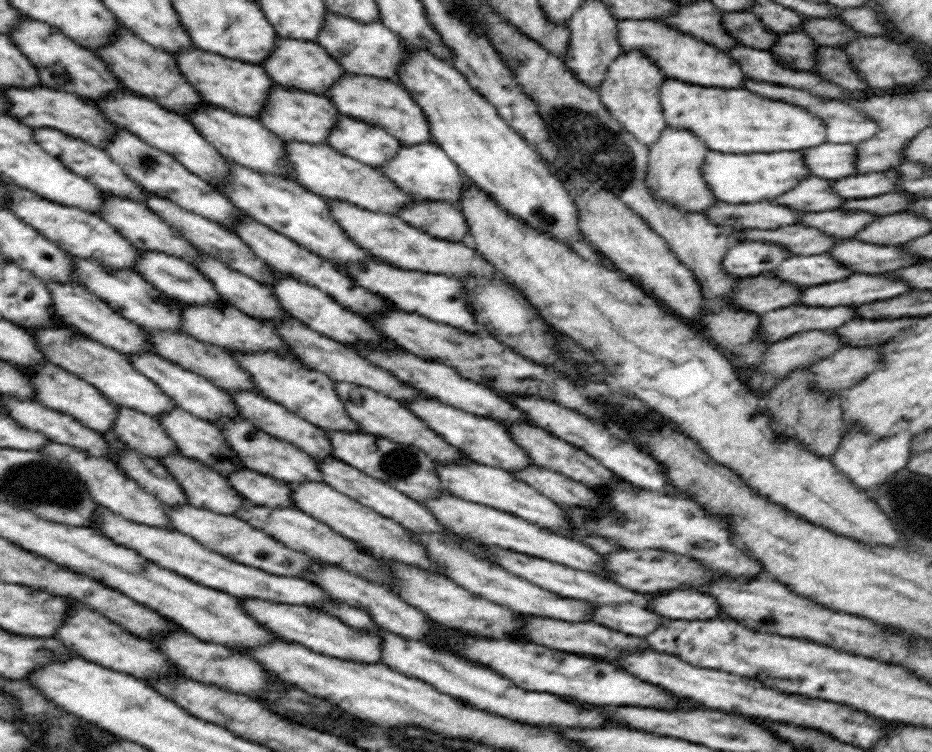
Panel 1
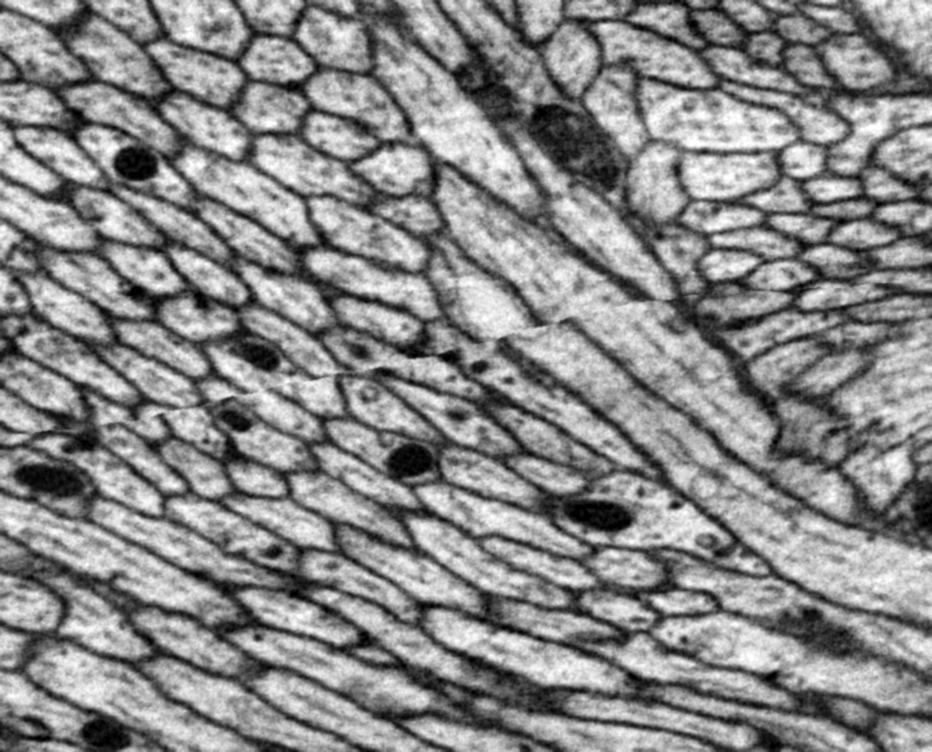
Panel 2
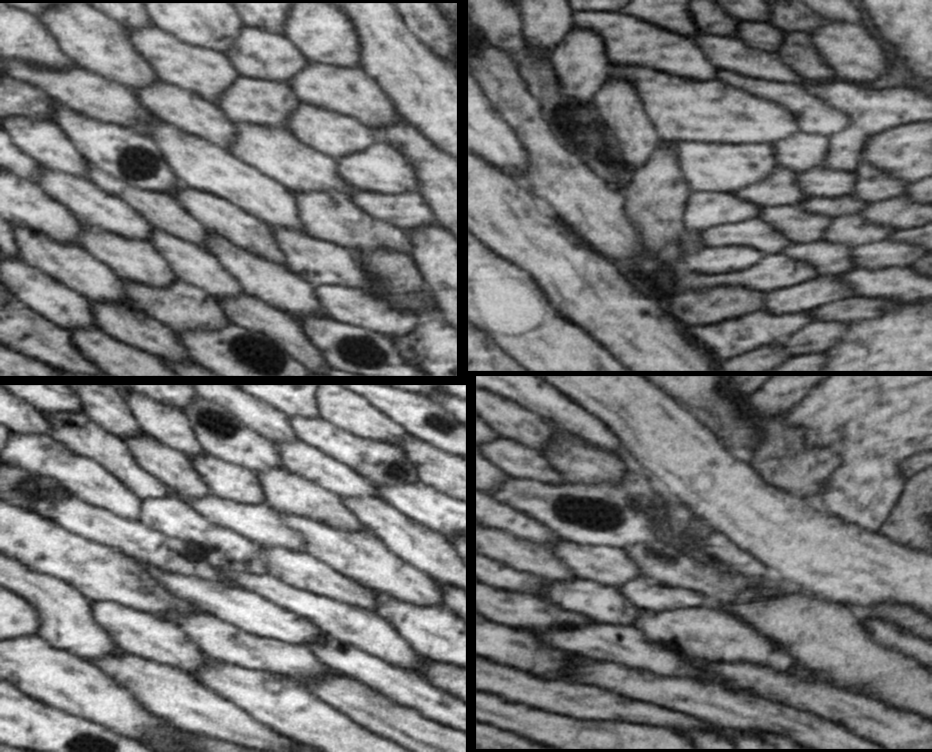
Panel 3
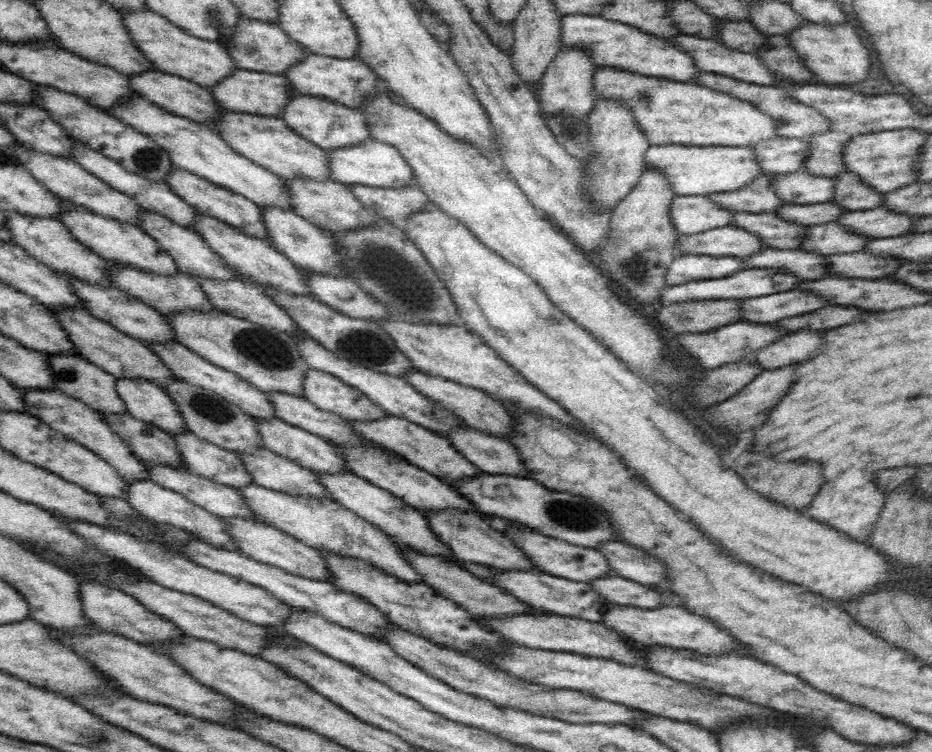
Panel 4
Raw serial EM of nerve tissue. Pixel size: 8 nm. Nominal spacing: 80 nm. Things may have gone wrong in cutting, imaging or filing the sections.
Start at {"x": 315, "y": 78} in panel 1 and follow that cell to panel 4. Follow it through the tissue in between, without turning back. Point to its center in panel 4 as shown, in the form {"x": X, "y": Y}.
{"x": 258, "y": 46}

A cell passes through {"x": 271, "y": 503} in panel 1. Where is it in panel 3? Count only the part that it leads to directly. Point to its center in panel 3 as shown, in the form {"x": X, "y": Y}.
{"x": 226, "y": 480}

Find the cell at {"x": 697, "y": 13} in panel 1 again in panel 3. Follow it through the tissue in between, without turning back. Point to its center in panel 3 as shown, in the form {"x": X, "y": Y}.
{"x": 671, "y": 10}

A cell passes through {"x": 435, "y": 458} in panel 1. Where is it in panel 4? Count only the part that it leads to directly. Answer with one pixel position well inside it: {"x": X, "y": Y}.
{"x": 322, "y": 389}

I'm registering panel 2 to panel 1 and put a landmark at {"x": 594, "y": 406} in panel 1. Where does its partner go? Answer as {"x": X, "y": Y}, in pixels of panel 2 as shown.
{"x": 606, "y": 404}

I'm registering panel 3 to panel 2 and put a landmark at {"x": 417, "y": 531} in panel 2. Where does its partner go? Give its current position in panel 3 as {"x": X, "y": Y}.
{"x": 405, "y": 542}

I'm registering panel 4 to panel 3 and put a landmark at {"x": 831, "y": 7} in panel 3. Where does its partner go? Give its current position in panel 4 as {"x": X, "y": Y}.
{"x": 829, "y": 13}

